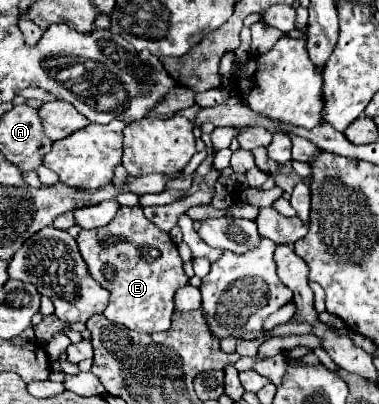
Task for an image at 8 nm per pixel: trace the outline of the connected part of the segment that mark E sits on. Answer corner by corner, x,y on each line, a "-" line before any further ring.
120,206
114,220
102,228
82,230
78,236
80,254
90,270
90,276
110,290
110,304
104,316
116,324
124,324
136,332
166,332
172,322
174,294
166,300
166,280
176,284
176,290
188,284
182,270
182,258
170,234
150,224
142,216
142,208

